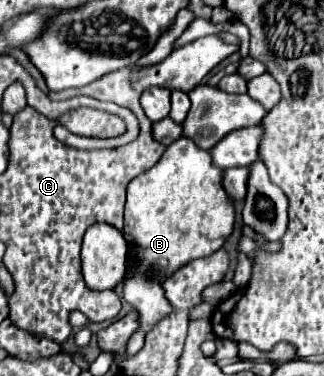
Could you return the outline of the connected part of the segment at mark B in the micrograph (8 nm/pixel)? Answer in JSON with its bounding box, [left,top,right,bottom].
[123,137,235,355]

